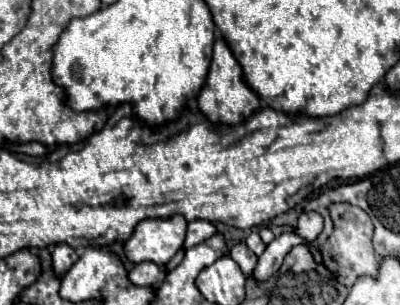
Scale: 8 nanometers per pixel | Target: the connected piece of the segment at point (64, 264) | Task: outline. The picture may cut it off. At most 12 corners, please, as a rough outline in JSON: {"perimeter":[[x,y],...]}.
{"perimeter":[[66,243],[52,251],[52,271],[64,277],[78,261]]}

